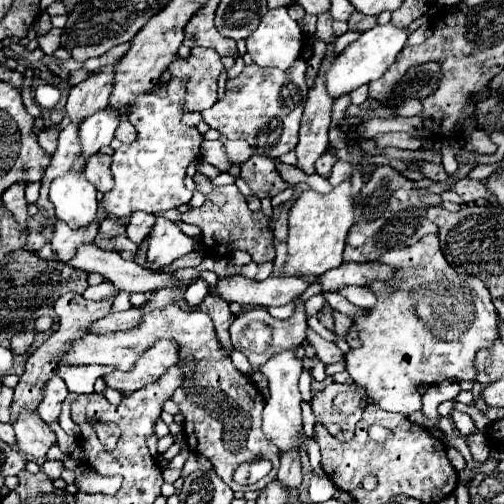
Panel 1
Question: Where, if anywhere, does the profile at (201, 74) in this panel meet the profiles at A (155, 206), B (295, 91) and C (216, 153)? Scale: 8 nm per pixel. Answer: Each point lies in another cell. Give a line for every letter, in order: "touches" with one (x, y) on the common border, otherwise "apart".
A: touches (184, 87)
B: touches (209, 107)
C: apart

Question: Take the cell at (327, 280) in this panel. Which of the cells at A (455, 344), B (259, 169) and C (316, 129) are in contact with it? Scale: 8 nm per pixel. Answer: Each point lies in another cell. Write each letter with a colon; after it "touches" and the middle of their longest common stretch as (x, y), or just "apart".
A: touches (383, 279)
B: apart
C: apart

